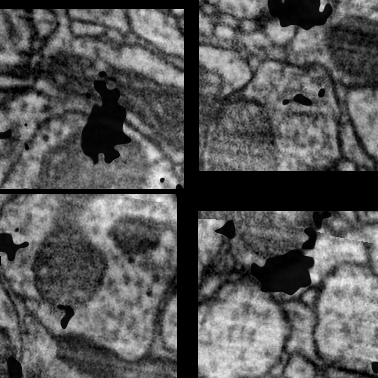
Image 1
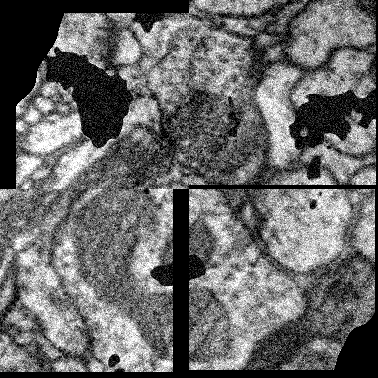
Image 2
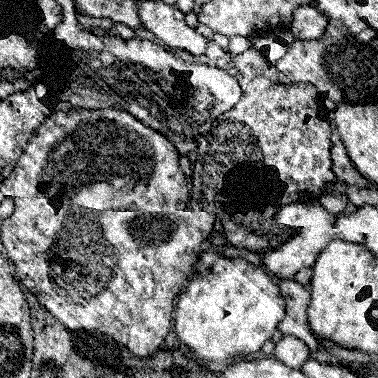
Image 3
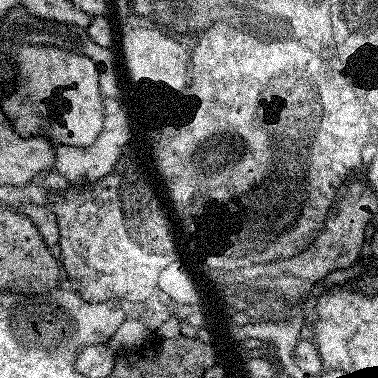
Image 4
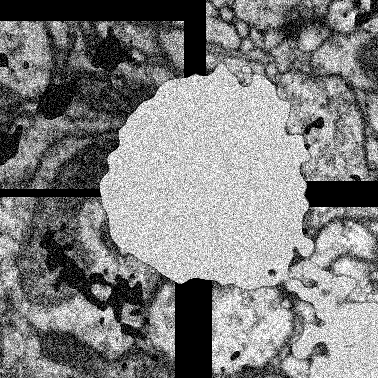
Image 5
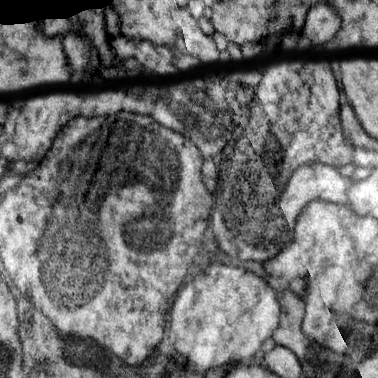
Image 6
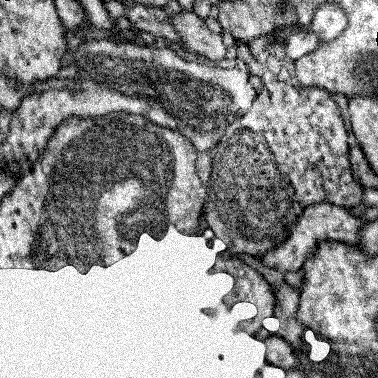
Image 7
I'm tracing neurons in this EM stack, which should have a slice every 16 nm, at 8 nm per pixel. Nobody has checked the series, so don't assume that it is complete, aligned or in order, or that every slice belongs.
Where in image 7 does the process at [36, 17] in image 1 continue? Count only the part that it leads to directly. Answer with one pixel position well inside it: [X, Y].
[72, 12]

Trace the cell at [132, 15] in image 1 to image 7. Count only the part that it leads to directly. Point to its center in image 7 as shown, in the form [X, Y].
[198, 38]

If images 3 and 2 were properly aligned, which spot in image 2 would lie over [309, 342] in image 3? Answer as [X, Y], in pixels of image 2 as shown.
[368, 163]

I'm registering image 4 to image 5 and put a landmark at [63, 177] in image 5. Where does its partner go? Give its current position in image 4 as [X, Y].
[294, 212]

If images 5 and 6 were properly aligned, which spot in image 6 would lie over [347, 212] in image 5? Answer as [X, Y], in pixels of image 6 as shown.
[317, 155]

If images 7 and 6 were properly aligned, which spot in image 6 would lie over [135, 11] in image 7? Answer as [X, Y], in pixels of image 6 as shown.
[143, 50]

